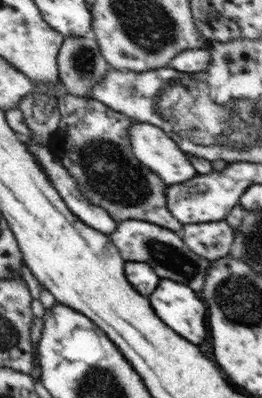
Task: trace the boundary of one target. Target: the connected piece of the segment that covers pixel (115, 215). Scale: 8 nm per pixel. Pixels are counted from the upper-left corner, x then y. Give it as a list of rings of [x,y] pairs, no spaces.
[[[65,94],[57,99],[61,121],[48,141],[49,151],[75,180],[80,192],[101,206],[116,221],[145,220],[180,234],[183,224],[166,210],[166,186],[142,164],[131,147],[130,128],[134,122],[99,100]]]

